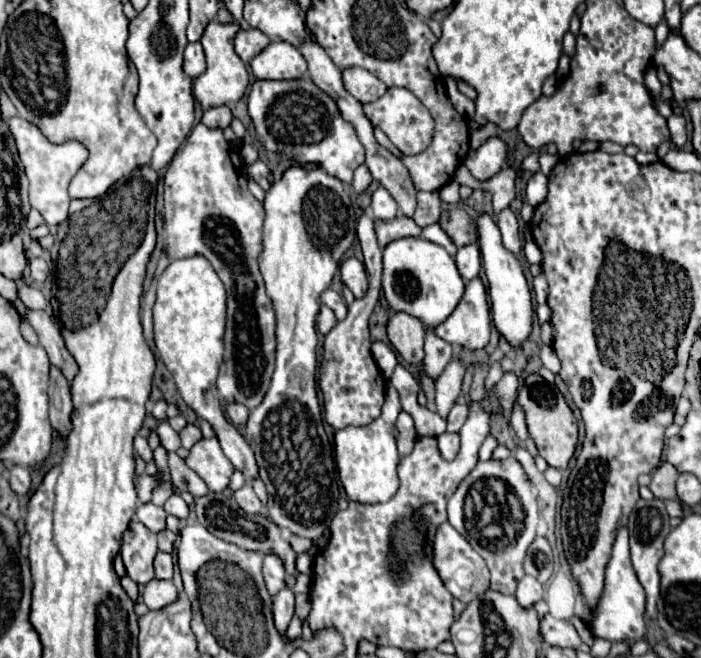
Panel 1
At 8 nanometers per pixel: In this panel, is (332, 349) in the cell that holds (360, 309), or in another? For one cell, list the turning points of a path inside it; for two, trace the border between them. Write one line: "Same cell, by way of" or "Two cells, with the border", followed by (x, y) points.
Same cell, by way of (349, 320), (331, 345)

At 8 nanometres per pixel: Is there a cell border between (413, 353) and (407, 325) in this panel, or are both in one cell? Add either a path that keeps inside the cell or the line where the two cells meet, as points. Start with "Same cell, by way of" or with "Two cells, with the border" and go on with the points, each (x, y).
Same cell, by way of (407, 340)

